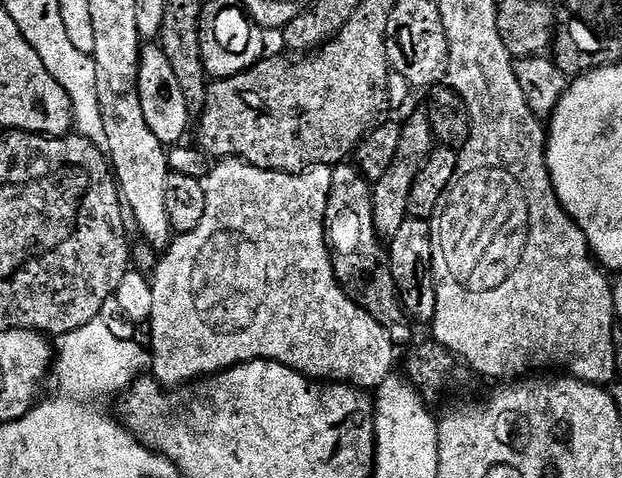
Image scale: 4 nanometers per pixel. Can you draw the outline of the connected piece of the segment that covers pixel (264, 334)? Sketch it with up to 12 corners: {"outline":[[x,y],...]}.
{"outline":[[217,161],[150,281],[150,370],[266,358],[375,391],[398,347],[349,298],[332,167]]}

